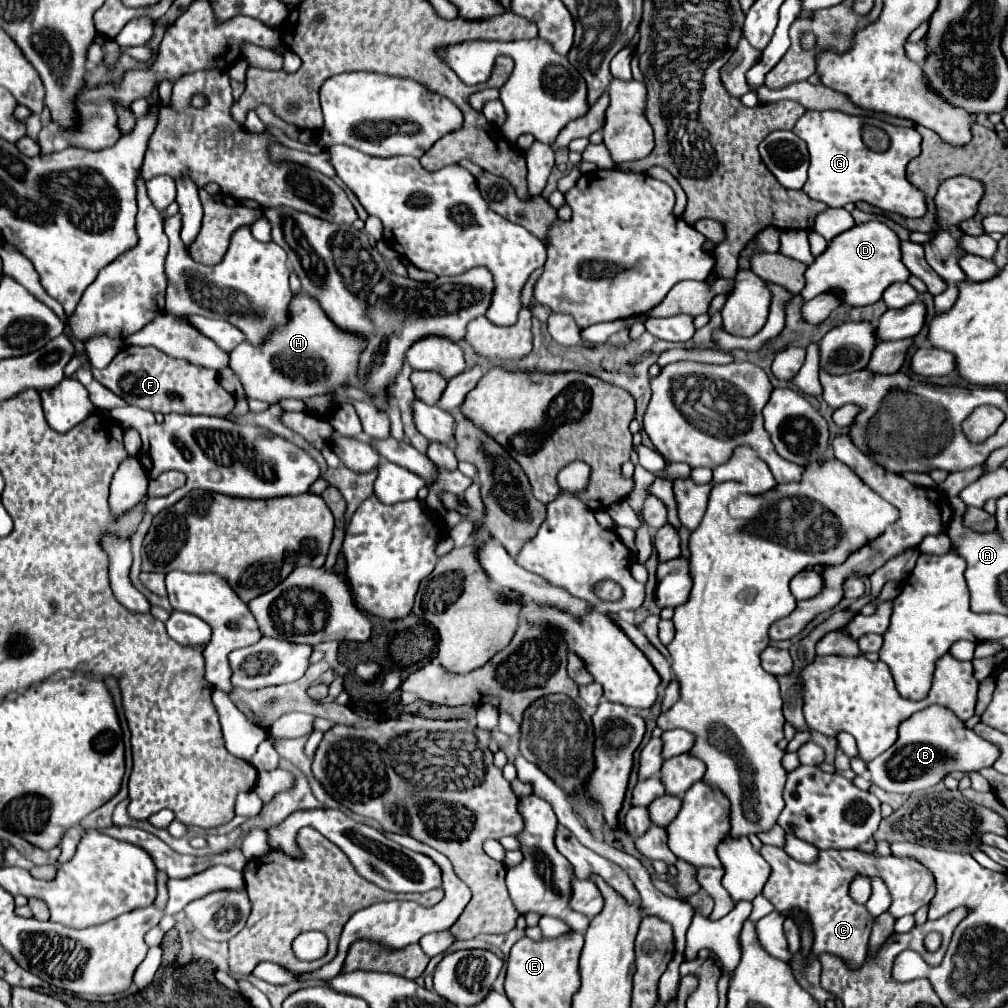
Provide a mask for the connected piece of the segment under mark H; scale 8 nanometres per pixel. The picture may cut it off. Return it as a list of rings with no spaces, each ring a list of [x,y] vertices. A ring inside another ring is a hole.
[[[299,292],[289,304],[289,322],[273,328],[271,336],[267,336],[261,346],[253,346],[249,340],[243,340],[231,352],[231,370],[239,376],[247,396],[251,398],[259,398],[269,404],[275,404],[281,398],[307,400],[337,392],[351,382],[351,378],[357,378],[363,346],[367,346],[363,336],[335,326],[313,296]]]

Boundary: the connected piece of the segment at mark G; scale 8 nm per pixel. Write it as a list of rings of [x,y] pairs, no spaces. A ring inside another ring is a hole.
[[[807,112],[795,124],[793,132],[807,142],[811,154],[809,180],[803,192],[815,200],[825,202],[831,208],[845,206],[847,202],[869,202],[881,210],[897,212],[905,218],[925,216],[925,192],[915,188],[907,180],[907,164],[921,152],[921,136],[915,128],[899,128],[875,118],[849,116],[843,112]],[[863,126],[879,126],[891,138],[885,152],[873,152],[863,144]]]

